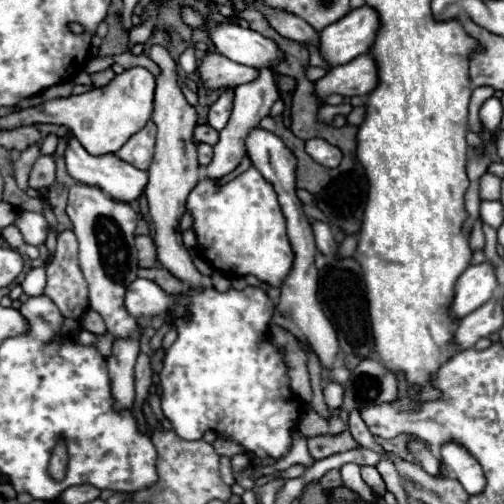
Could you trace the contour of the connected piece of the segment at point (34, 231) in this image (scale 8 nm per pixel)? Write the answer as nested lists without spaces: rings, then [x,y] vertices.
[[[21,211],[15,219],[15,225],[21,229],[25,241],[29,245],[43,245],[47,241],[47,231],[49,225],[41,213],[31,213],[31,211]]]

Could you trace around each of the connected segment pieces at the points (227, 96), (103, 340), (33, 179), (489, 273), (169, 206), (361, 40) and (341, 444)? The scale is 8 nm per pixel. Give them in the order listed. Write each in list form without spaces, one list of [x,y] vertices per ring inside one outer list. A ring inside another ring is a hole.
[[[227,87],[209,109],[209,125],[215,127],[217,131],[221,131],[229,121],[231,107],[233,107],[233,91],[235,91],[235,87]]]
[[[95,335],[95,347],[103,357],[111,355],[111,347],[113,347],[113,337],[111,335]]]
[[[41,155],[31,171],[29,187],[33,189],[49,189],[55,183],[55,159],[53,155]]]
[[[489,261],[467,267],[455,285],[455,301],[451,305],[451,317],[463,319],[467,313],[487,303],[493,297],[495,287],[497,275],[495,267]]]
[[[153,45],[149,51],[149,57],[161,67],[161,75],[157,77],[157,89],[155,89],[155,109],[153,109],[153,123],[157,125],[157,143],[155,143],[155,157],[149,167],[149,185],[147,185],[147,201],[149,201],[149,213],[155,223],[155,245],[157,245],[157,259],[159,263],[169,269],[175,277],[189,283],[191,287],[199,287],[201,273],[195,269],[189,251],[185,249],[181,241],[179,221],[185,213],[187,195],[199,181],[199,163],[197,163],[197,145],[193,139],[193,129],[197,125],[197,113],[195,107],[191,107],[177,83],[177,65],[171,57],[171,53],[161,47]]]
[[[363,5],[321,31],[319,51],[333,67],[349,63],[373,47],[379,27],[379,13],[373,7]]]
[[[343,431],[339,435],[315,435],[307,439],[307,445],[309,445],[309,453],[313,455],[313,459],[323,459],[323,457],[359,447],[349,431]]]

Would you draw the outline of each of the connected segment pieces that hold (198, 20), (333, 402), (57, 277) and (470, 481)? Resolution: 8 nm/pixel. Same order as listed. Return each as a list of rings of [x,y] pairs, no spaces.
[[[183,7],[183,21],[185,21],[187,25],[195,27],[195,29],[199,29],[199,27],[203,27],[203,25],[205,25],[203,17],[201,17],[197,11],[193,11],[191,7]]]
[[[325,383],[323,385],[323,395],[325,395],[325,401],[327,401],[329,409],[341,407],[341,403],[343,403],[343,387],[339,383]]]
[[[63,231],[57,237],[57,251],[53,261],[47,265],[47,285],[43,295],[47,295],[63,317],[77,319],[87,311],[87,283],[79,269],[75,233]]]
[[[447,443],[441,447],[441,461],[451,477],[455,477],[469,495],[479,495],[485,487],[485,475],[479,463],[463,451],[463,447],[455,447],[455,443]]]

